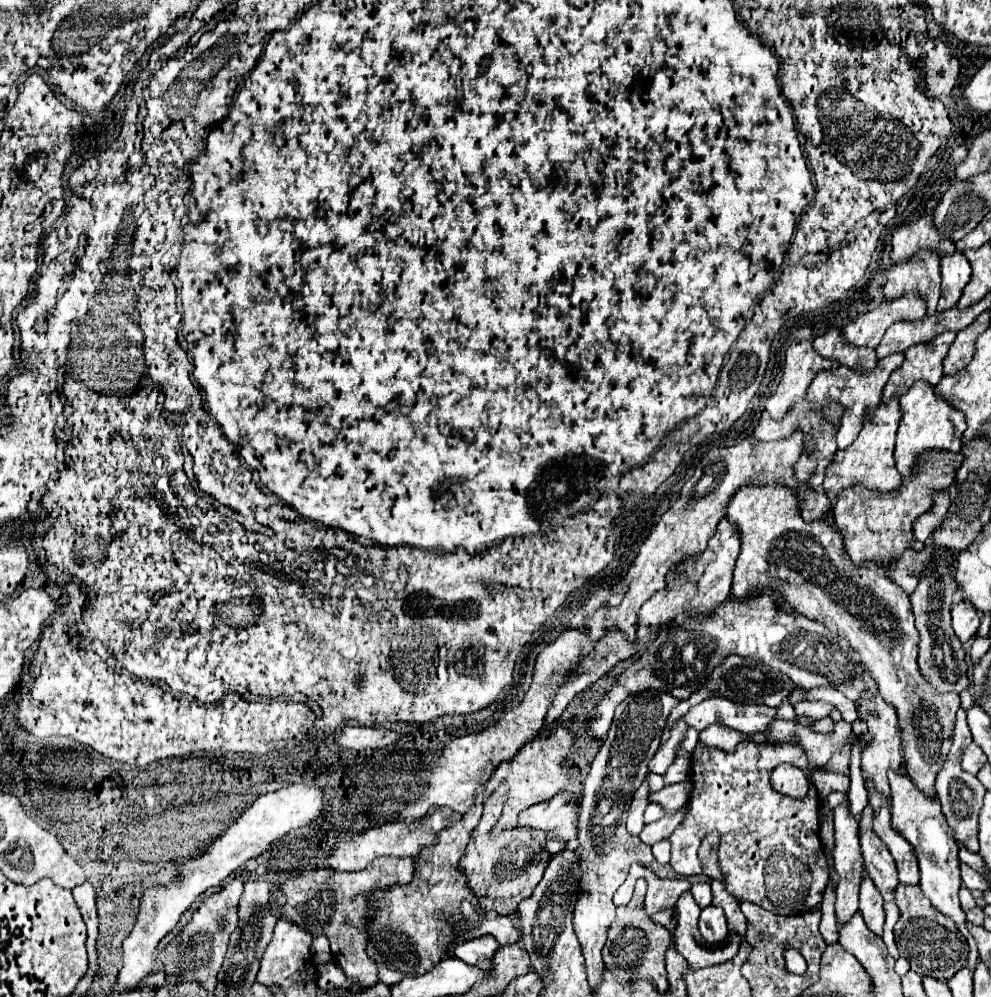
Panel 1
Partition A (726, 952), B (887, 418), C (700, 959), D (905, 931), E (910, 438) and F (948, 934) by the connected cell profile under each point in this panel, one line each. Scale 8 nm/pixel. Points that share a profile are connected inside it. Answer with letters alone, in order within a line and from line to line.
A C
B
D F
E

